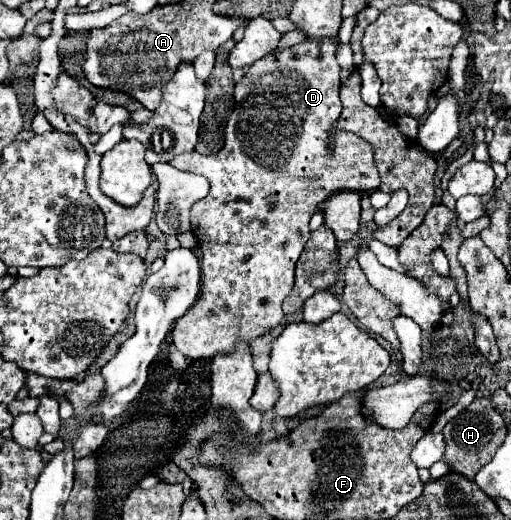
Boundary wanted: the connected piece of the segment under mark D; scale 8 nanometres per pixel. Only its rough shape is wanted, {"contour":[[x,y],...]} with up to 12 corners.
{"contour":[[339,38],[269,54],[235,84],[217,154],[169,164],[201,294],[185,356],[283,320],[309,220],[373,192],[373,150],[337,130]]}

